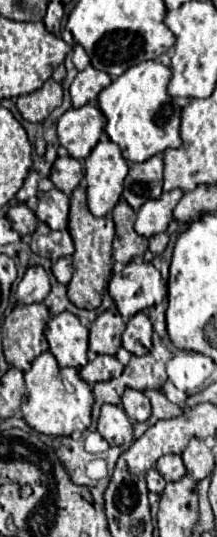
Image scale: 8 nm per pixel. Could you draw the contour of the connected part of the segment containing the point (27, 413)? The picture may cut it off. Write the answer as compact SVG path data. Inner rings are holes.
M45 351L31 363L31 369L24 375L27 394L22 402L21 411L23 419L29 427L33 427L39 433L61 437L71 435L75 431L83 433L91 425L91 407L95 403L91 387L77 375L73 369L61 369L53 357L53 353ZM63 381L69 381L73 385L71 391L65 391Z

